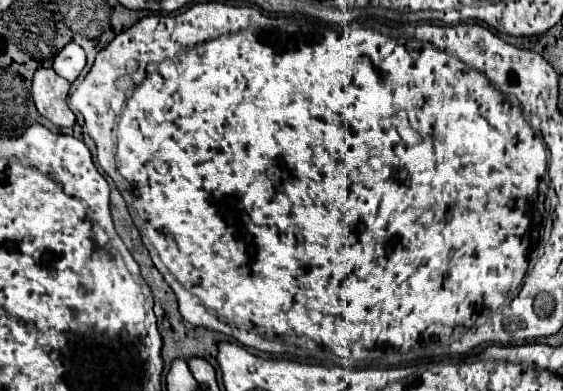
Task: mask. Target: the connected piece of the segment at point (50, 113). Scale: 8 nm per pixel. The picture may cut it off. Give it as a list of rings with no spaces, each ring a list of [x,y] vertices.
[[[38,68],[32,82],[32,98],[38,112],[48,118],[54,126],[64,128],[76,122],[74,112],[68,108],[66,96],[70,82],[60,78],[52,68]]]

